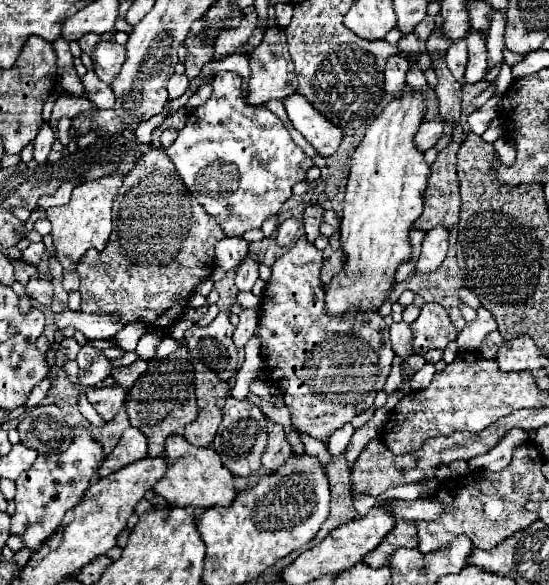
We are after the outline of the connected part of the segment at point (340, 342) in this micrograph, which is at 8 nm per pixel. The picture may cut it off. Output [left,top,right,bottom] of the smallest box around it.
[258,238,394,440]

